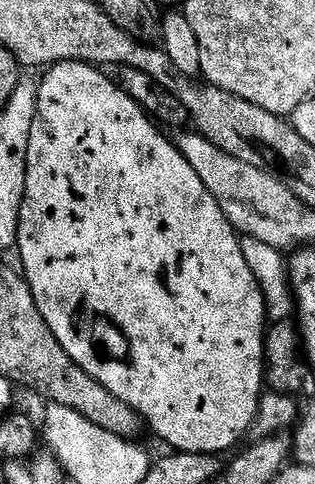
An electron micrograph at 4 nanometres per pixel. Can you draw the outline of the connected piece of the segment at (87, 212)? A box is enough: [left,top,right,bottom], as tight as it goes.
[17,63,267,455]

